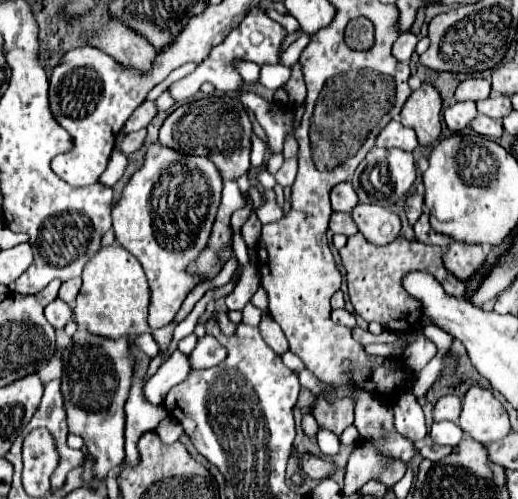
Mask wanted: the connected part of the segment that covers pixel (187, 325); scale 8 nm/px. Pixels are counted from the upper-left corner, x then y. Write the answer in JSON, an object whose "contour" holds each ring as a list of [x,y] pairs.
{"contour":[[[204,296],[196,306],[194,306],[194,310],[176,326],[176,330],[174,330],[174,340],[172,340],[172,344],[170,344],[170,350],[166,352],[166,356],[164,358],[168,358],[170,356],[170,352],[174,352],[174,348],[176,348],[176,344],[178,344],[178,340],[180,338],[184,338],[184,336],[188,336],[190,332],[194,332],[194,326],[196,326],[196,322],[198,322],[198,318],[202,316],[202,312],[204,312],[204,308],[206,308],[206,304],[208,304],[208,296]]]}

